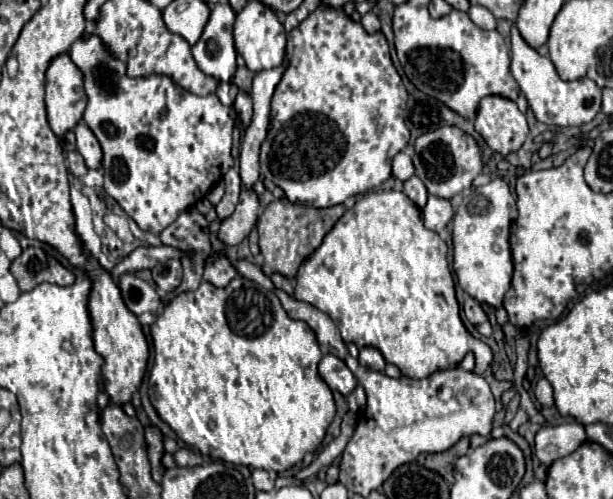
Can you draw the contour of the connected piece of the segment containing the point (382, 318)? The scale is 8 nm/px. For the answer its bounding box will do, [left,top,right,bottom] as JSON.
[295,191,493,379]

